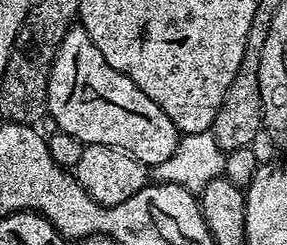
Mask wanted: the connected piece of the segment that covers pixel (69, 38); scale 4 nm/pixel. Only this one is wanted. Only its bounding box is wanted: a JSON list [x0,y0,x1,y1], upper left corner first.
[48,24,181,168]

